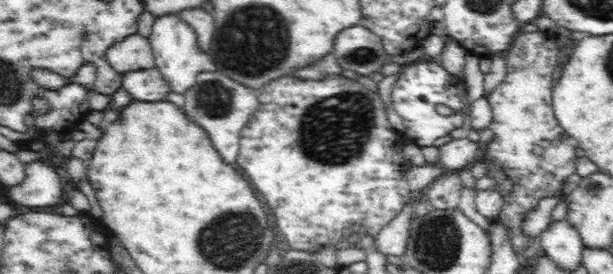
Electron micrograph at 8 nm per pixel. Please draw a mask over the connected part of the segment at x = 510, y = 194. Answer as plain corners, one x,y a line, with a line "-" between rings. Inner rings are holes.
541,31
519,32
509,49
503,52
505,76
487,98
492,112
490,129
495,132
495,140
487,150
487,160
491,162
493,176
507,176
513,182
499,182
494,192
505,196
503,212
498,215
500,224
508,230
508,242
515,254
522,254
523,235
520,224
524,214
534,207
541,198
561,192
561,184
565,176
575,172
575,144
565,144
563,128
554,115
552,107
553,72
555,72
556,52
555,32
-
561,154
569,154
571,158
561,158

